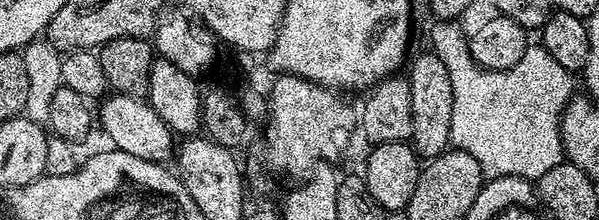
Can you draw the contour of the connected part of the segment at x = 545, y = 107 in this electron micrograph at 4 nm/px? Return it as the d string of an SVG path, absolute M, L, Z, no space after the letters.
M440 20L435 24L437 26L432 30L430 50L442 60L442 64L446 64L446 68L450 72L450 88L454 88L454 116L450 116L451 145L457 150L470 152L470 156L474 156L474 160L478 160L478 164L482 164L482 172L489 179L518 176L529 180L539 180L546 172L550 172L550 168L554 168L560 162L565 161L564 141L560 135L560 121L564 115L564 110L568 107L568 101L574 97L574 90L572 90L573 71L562 68L562 64L558 64L558 60L554 60L554 56L550 56L550 52L546 52L544 47L539 44L529 44L525 50L525 55L508 70L485 70L472 59L469 35L467 33L456 34L457 23L455 21Z

